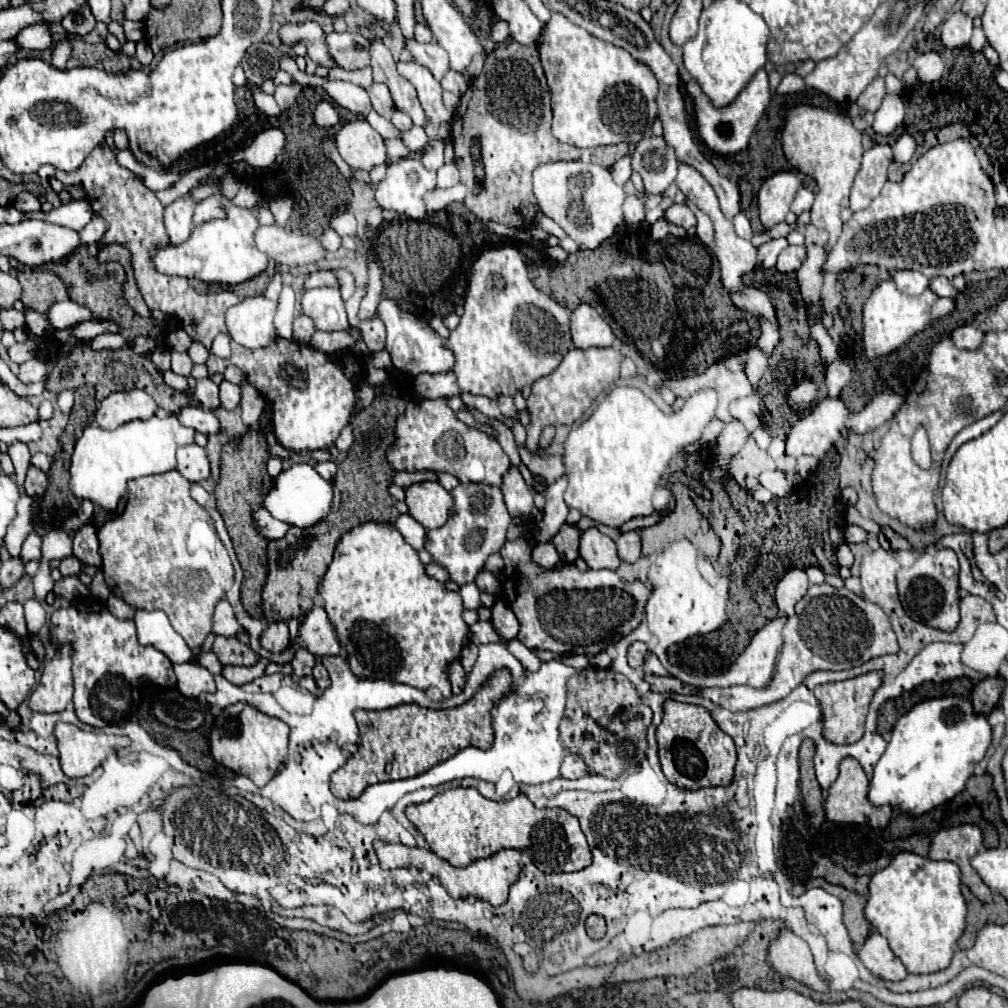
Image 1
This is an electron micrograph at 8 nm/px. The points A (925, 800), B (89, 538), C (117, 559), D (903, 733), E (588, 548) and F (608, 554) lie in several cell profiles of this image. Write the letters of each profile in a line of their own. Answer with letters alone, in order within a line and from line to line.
A D
B
C
E F

